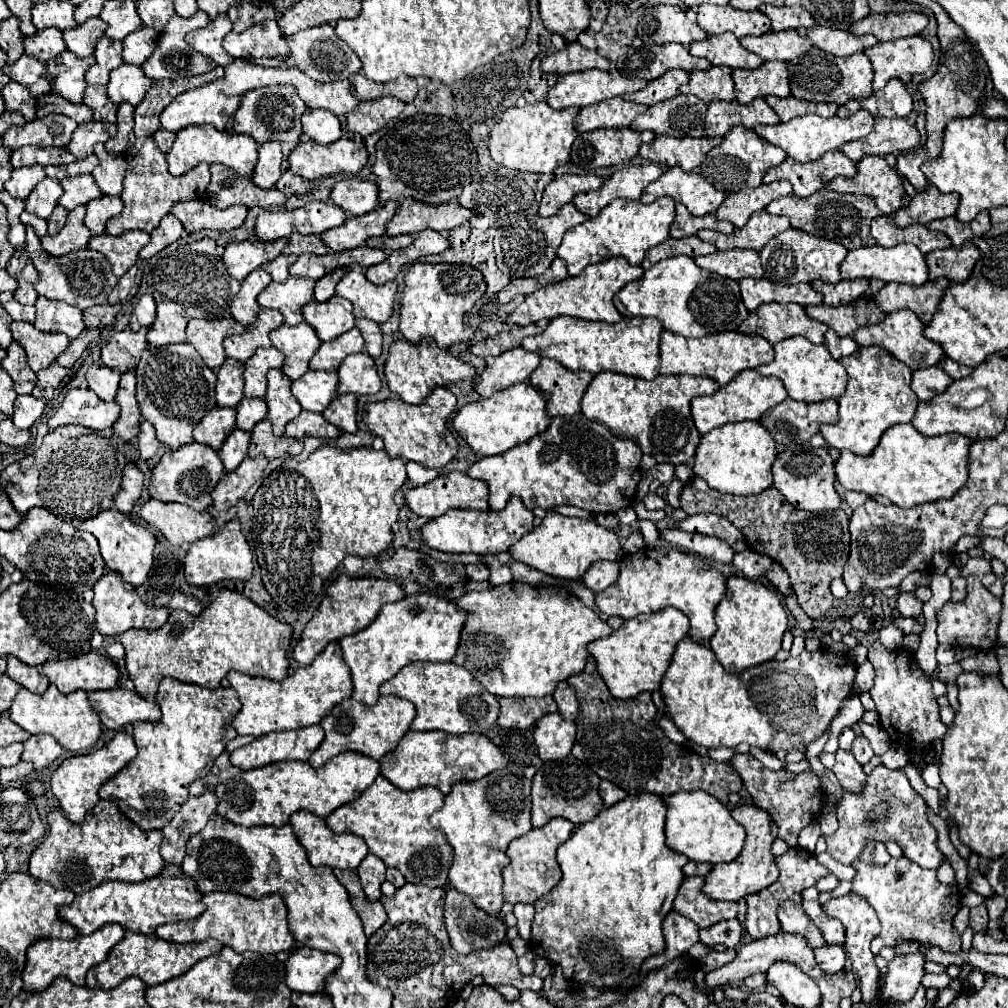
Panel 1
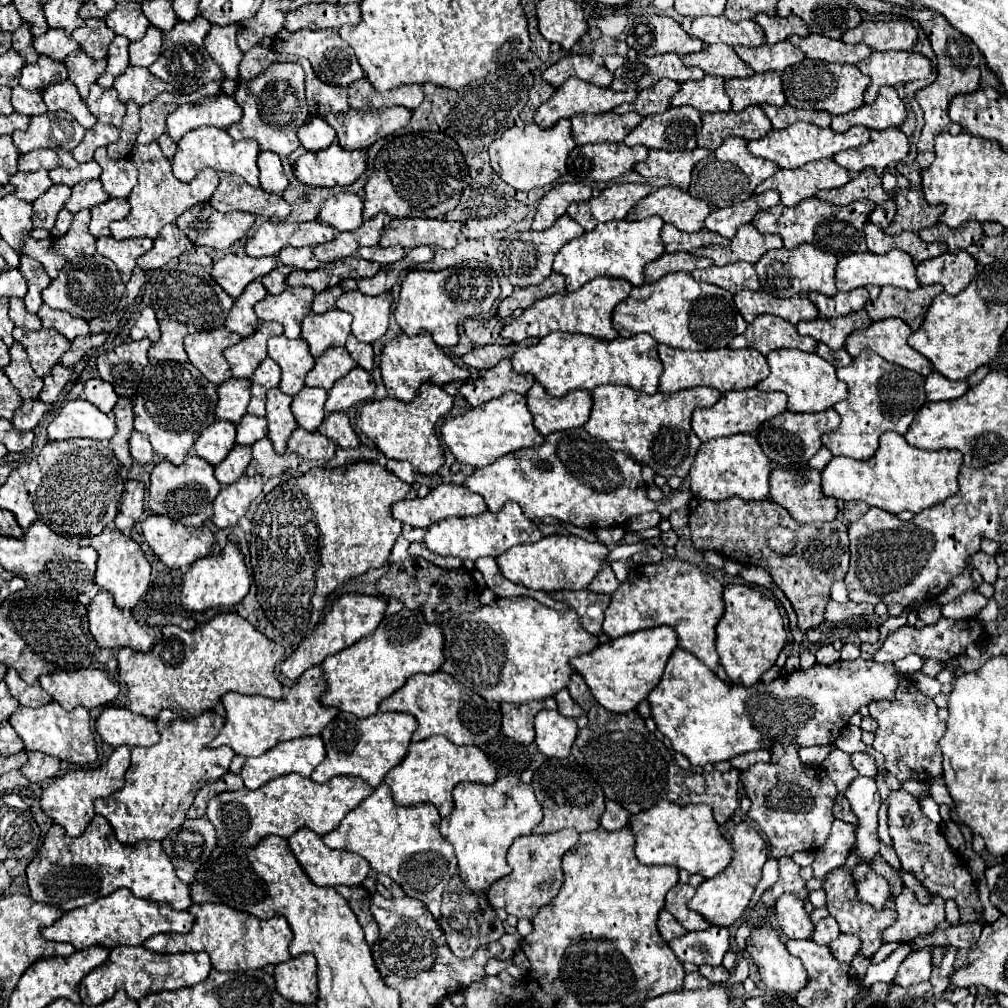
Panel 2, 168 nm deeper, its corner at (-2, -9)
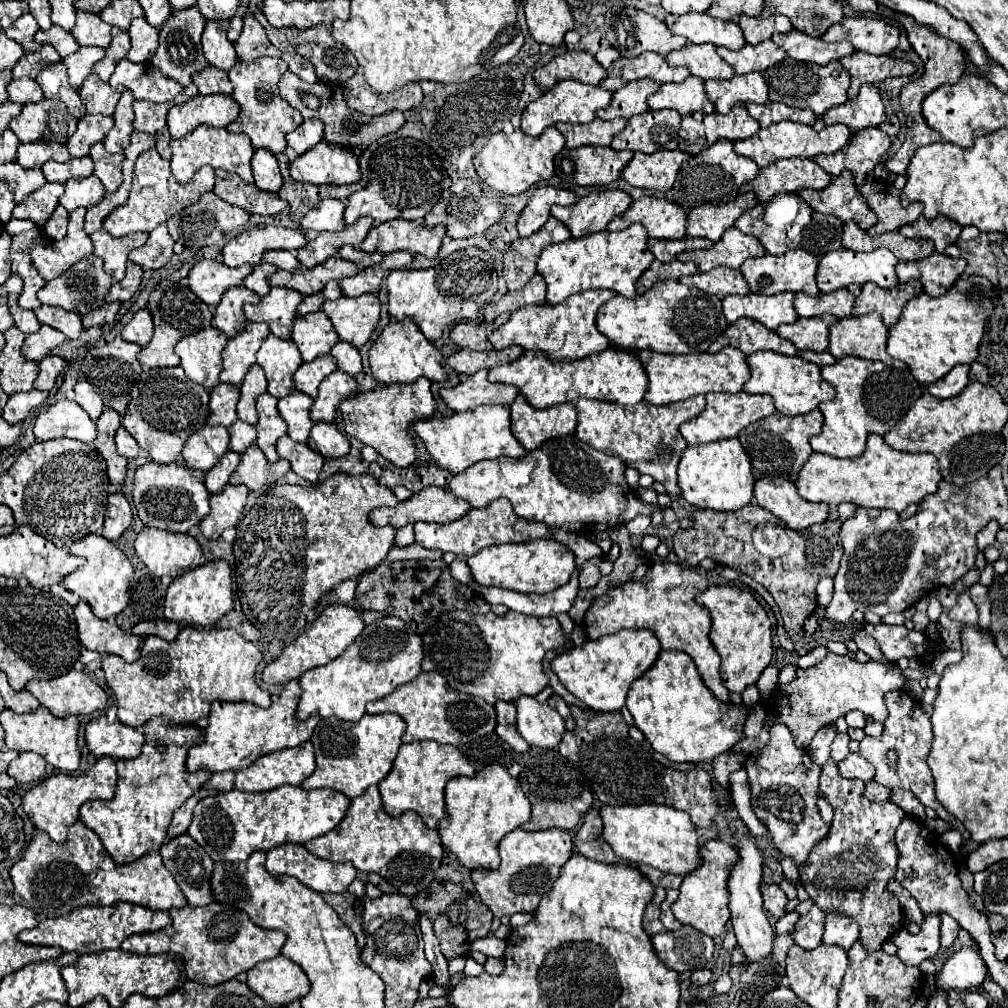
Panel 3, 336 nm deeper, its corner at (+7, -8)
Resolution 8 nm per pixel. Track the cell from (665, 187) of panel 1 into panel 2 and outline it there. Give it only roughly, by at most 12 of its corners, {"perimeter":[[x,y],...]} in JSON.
{"perimeter":[[663,186],[627,214],[653,214],[683,232],[699,232],[711,210],[687,190]]}

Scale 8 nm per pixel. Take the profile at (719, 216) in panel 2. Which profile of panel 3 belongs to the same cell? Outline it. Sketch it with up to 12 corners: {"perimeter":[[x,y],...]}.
{"perimeter":[[754,193],[686,211],[686,235],[712,243],[758,203]]}

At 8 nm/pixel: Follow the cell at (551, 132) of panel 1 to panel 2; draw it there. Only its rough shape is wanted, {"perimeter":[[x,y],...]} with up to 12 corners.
{"perimeter":[[571,122],[513,124],[491,142],[491,168],[515,190],[567,172]]}

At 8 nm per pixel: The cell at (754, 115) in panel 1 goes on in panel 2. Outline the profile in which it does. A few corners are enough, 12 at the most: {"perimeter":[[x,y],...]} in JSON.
{"perimeter":[[759,106],[703,114],[699,148],[717,150],[725,138],[755,140],[773,126]]}

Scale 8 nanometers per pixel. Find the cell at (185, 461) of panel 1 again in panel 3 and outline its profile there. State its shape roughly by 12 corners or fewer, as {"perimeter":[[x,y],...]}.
{"perimeter":[[182,461],[136,469],[146,527],[188,533],[210,511],[204,473]]}

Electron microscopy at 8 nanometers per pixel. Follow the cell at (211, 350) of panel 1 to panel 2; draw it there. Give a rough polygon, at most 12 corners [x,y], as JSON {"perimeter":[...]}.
{"perimeter":[[227,328],[185,338],[189,362],[213,384],[229,378],[223,350],[241,336]]}

